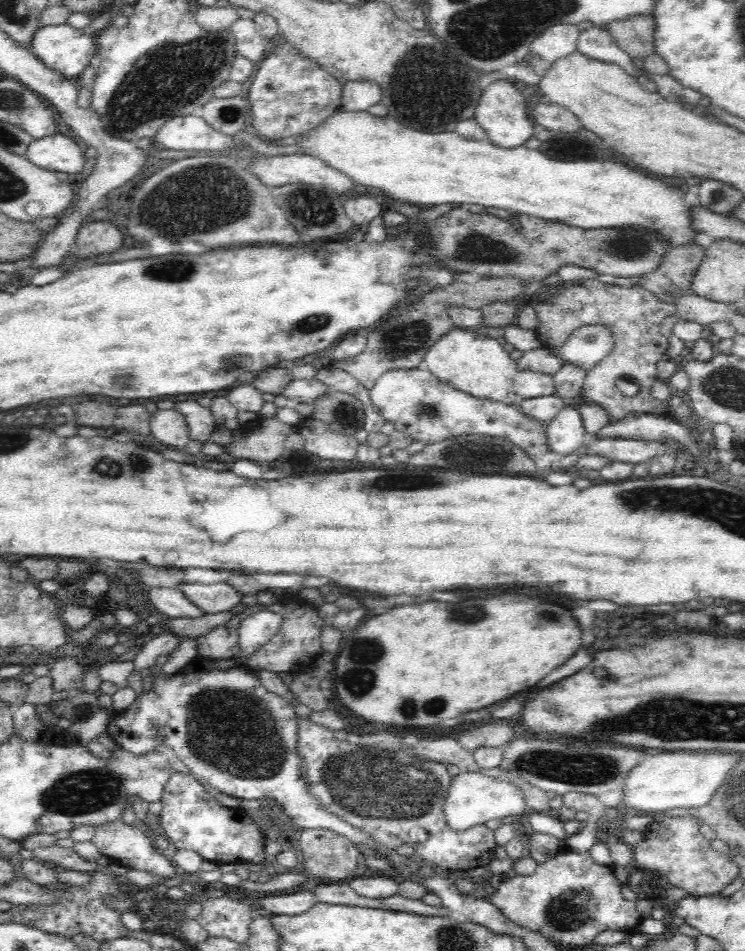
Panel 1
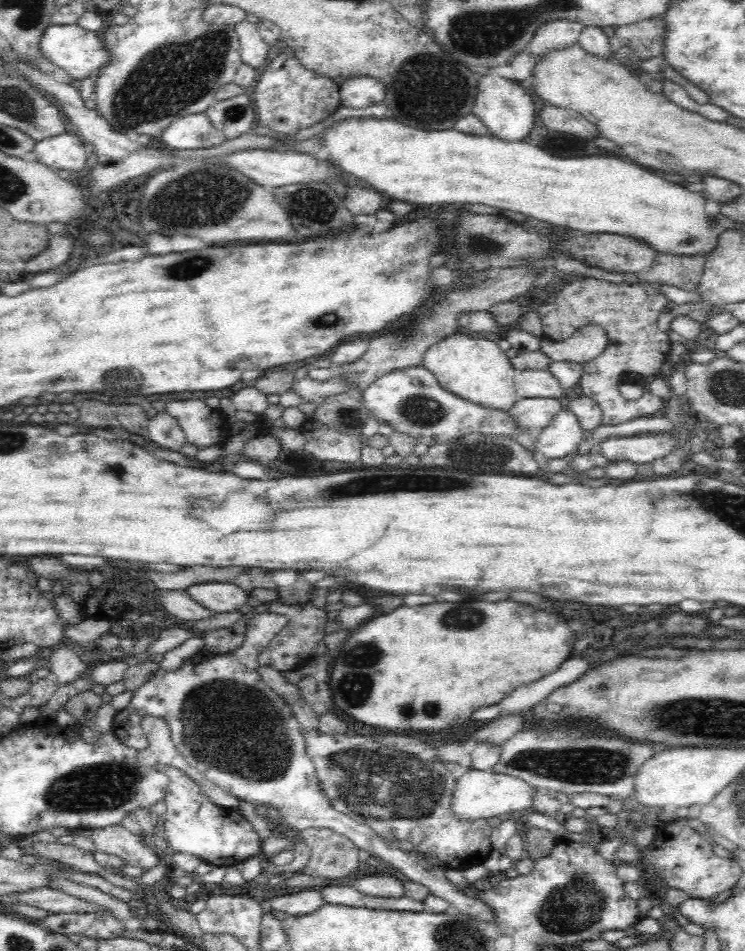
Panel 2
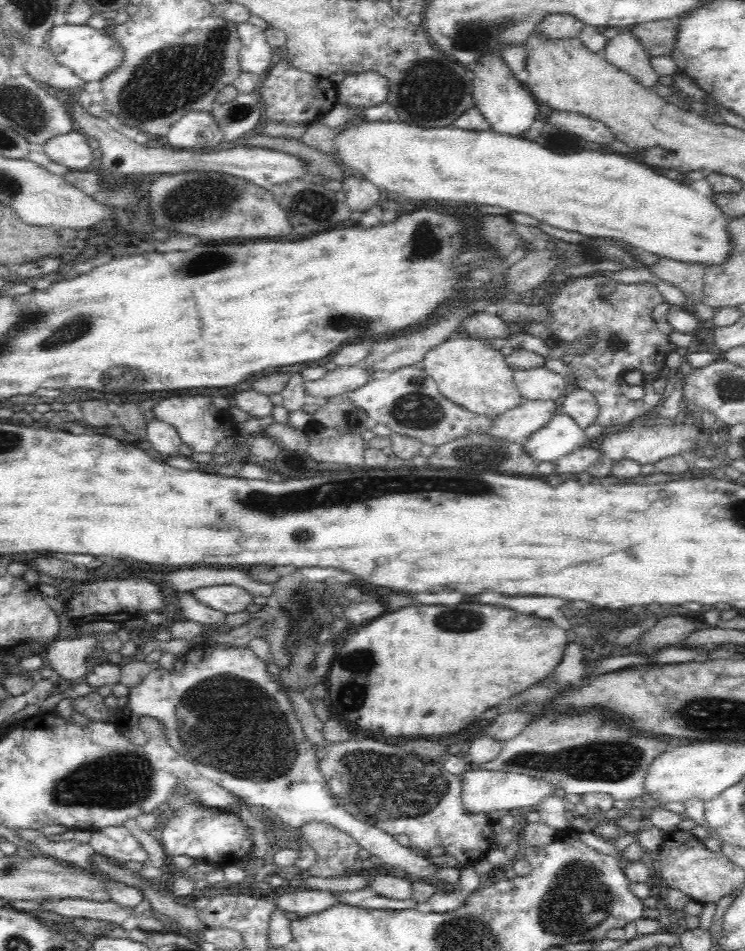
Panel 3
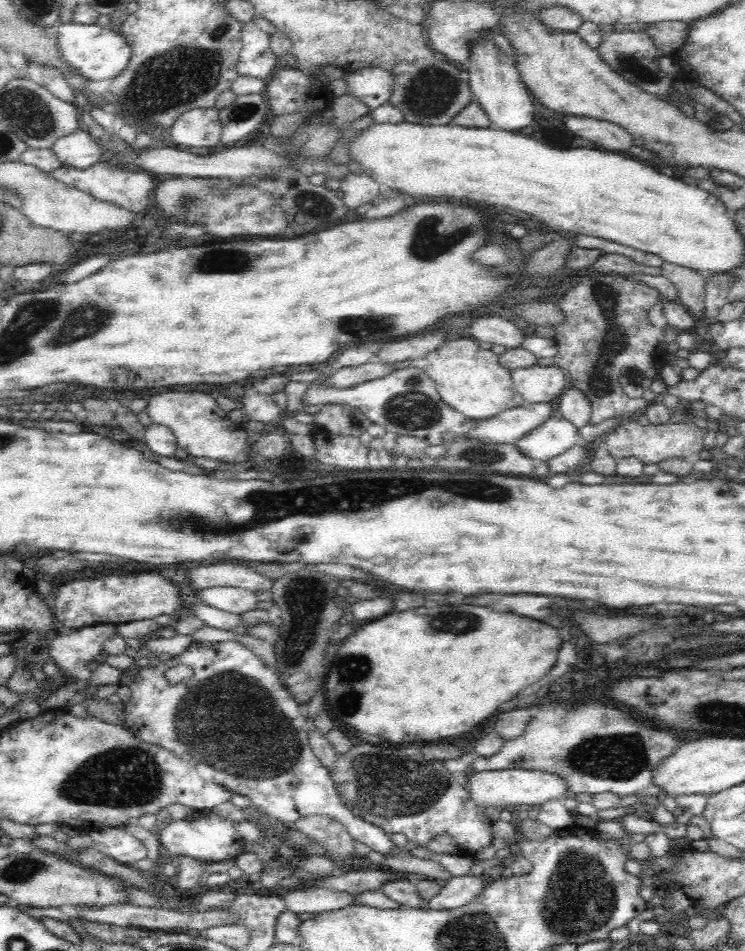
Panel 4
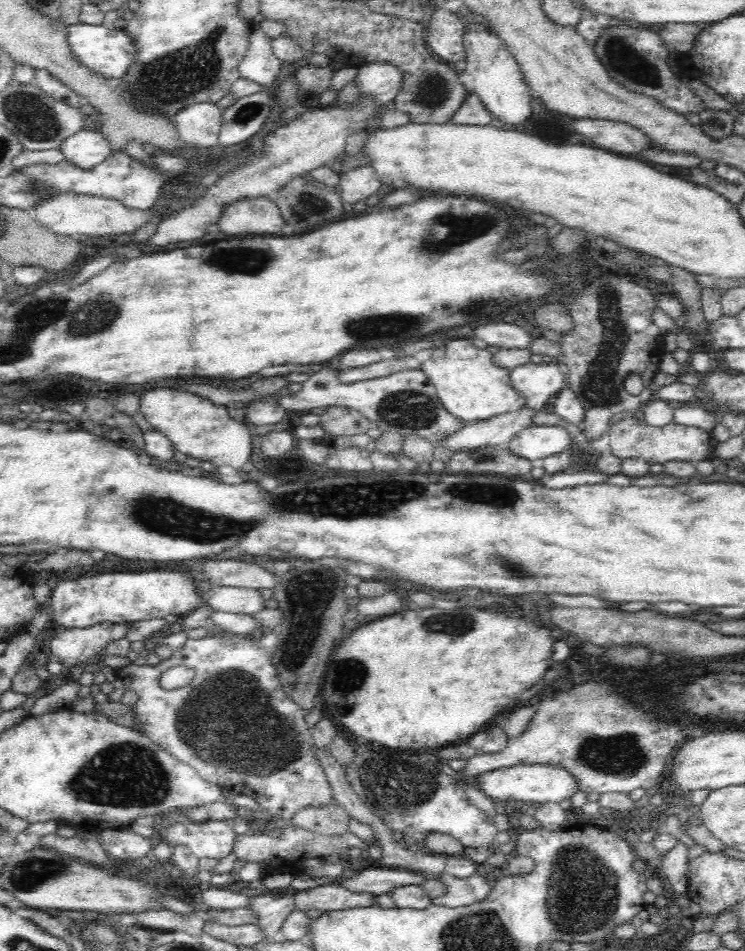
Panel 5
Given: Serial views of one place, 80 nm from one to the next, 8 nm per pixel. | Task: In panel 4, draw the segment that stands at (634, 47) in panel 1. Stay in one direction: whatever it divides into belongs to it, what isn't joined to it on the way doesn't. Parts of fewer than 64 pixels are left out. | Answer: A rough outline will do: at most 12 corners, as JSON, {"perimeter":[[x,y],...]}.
{"perimeter":[[688,23],[647,24],[644,33],[662,56],[686,42]]}

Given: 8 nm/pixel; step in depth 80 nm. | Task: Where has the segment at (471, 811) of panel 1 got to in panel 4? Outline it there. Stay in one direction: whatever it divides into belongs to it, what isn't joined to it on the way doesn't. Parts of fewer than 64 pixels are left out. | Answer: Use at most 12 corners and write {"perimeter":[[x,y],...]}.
{"perimeter":[[468,771],[477,808],[536,807],[565,797],[557,774]]}

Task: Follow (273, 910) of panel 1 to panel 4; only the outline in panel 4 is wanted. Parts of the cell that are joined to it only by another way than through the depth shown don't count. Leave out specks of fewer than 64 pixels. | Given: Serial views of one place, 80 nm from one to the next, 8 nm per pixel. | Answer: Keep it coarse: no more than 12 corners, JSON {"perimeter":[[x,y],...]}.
{"perimeter":[[312,887],[282,897],[294,914],[352,905],[354,895]]}

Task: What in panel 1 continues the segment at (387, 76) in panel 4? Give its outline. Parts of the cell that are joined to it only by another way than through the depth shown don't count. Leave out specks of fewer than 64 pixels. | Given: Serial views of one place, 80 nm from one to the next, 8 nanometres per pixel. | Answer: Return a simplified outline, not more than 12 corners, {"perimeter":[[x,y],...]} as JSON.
{"perimeter":[[372,81],[343,84],[340,110],[368,111],[381,100]]}

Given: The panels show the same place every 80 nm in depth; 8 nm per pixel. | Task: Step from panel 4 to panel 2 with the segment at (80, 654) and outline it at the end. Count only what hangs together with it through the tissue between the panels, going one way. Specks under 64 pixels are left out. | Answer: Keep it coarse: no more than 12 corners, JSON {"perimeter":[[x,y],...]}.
{"perimeter":[[62,642],[45,663],[57,688],[85,676],[74,643]]}

